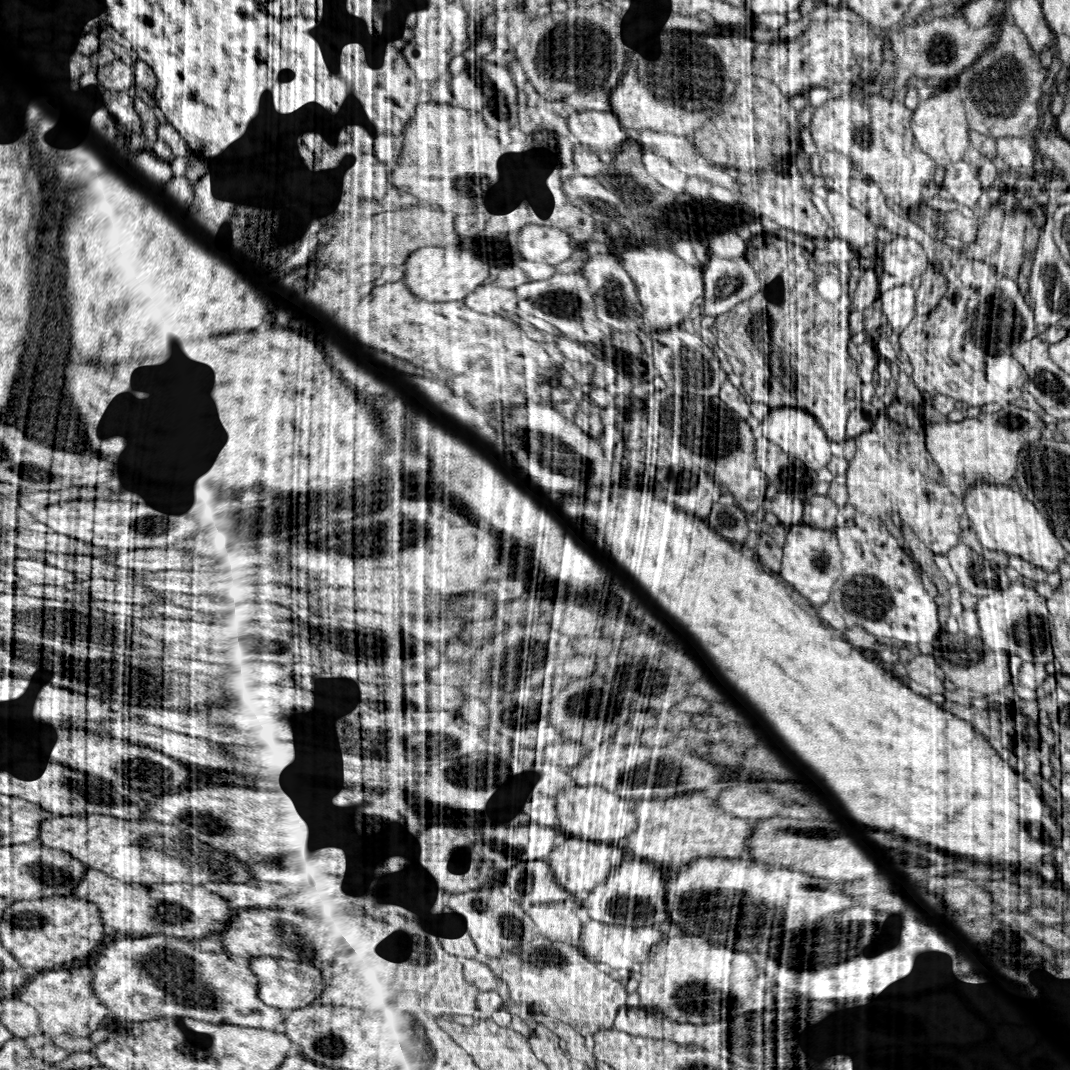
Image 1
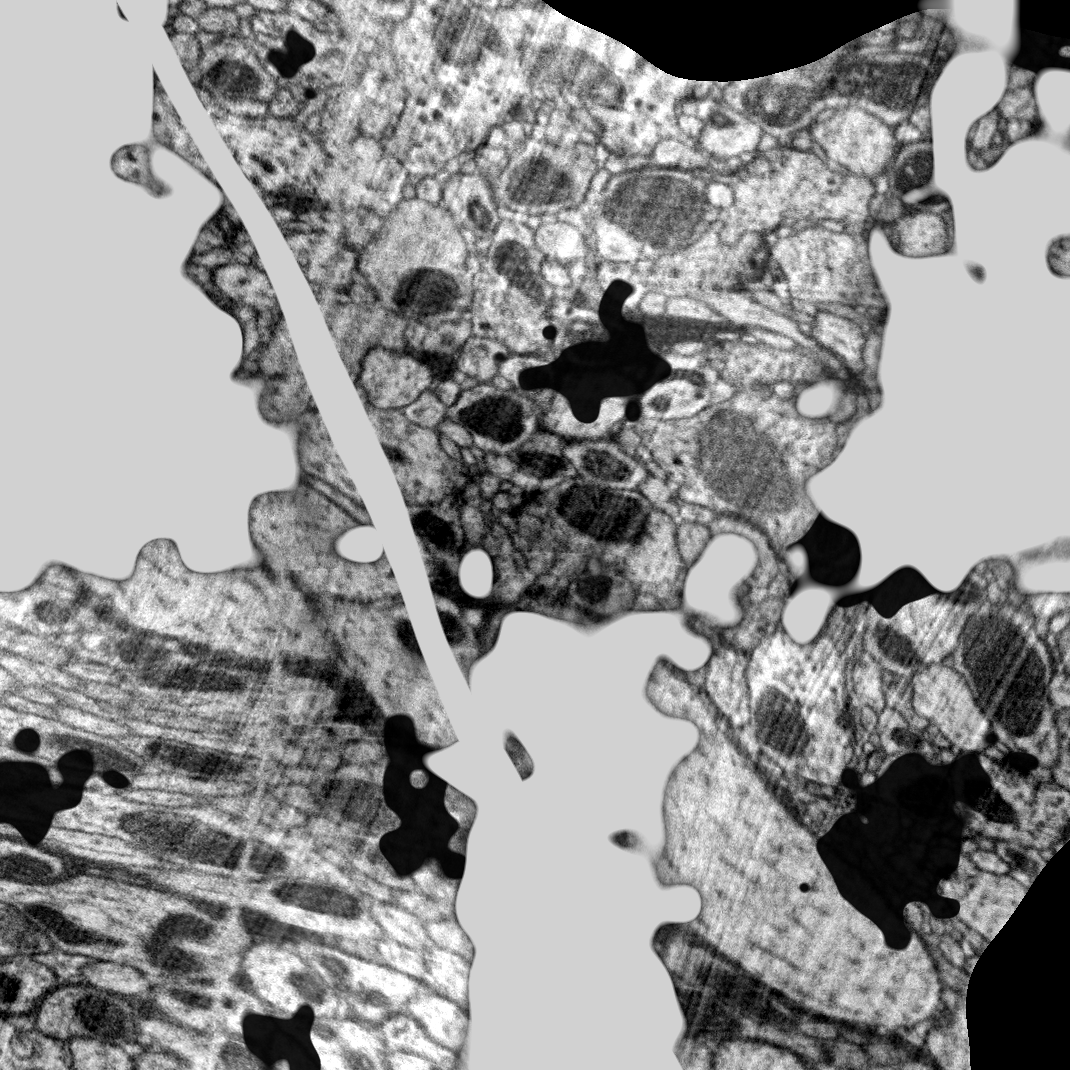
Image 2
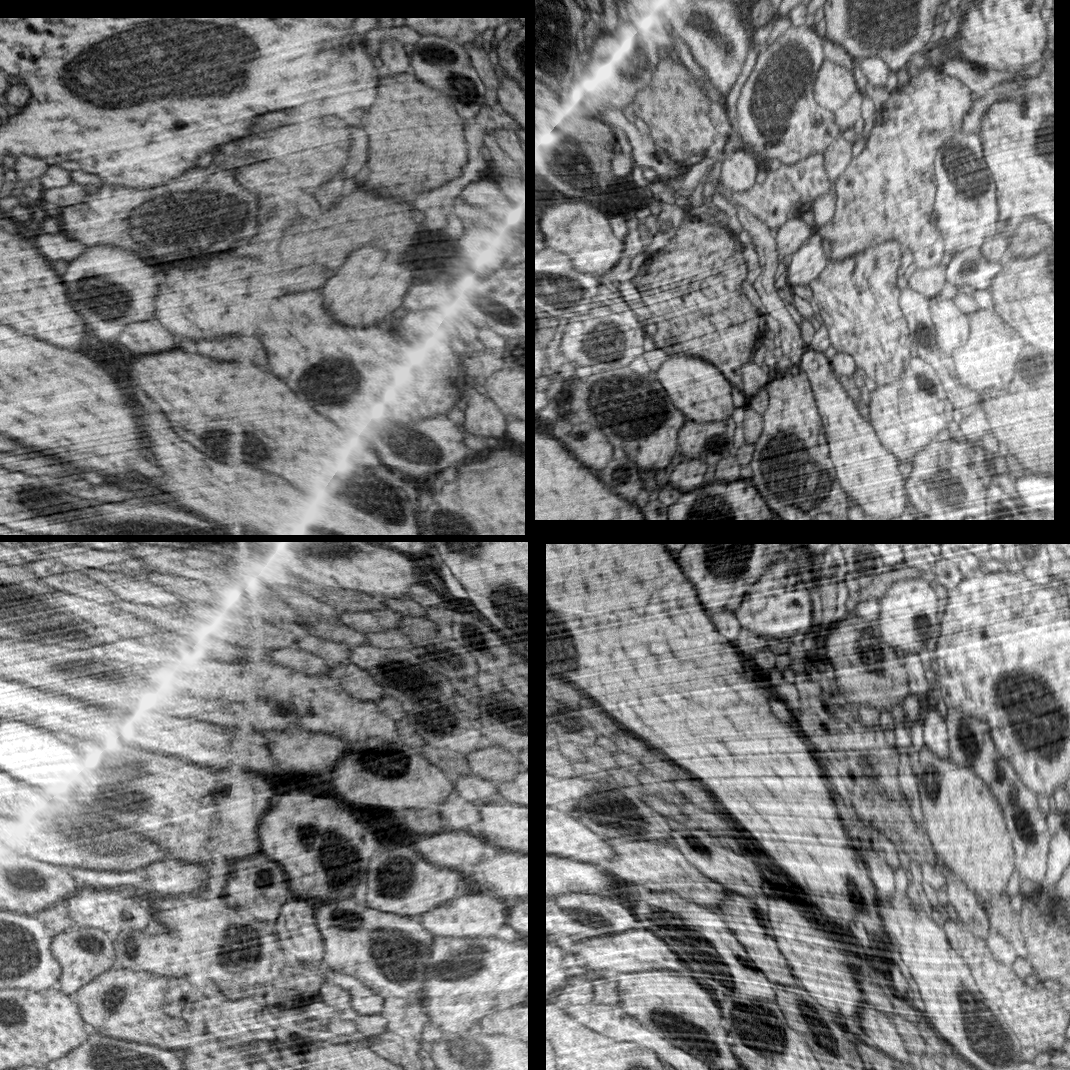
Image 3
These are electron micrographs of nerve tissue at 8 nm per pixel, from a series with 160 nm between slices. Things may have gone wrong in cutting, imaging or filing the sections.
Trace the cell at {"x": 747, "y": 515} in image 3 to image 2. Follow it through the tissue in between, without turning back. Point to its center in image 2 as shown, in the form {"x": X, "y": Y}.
{"x": 727, "y": 684}

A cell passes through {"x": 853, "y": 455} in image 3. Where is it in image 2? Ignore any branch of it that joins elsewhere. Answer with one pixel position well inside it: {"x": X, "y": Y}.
{"x": 943, "y": 698}

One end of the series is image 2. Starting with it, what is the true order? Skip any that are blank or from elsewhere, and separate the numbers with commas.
2, 1, 3

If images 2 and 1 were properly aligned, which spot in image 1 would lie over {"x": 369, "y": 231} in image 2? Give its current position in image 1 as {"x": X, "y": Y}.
{"x": 392, "y": 143}

